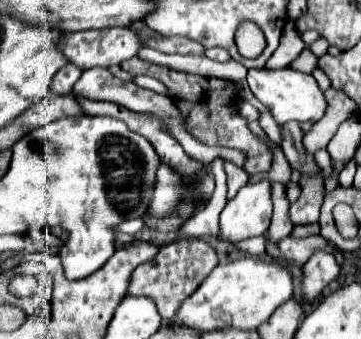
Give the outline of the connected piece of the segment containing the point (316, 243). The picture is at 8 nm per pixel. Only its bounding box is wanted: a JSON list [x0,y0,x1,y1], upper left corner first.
[266,236,338,264]

